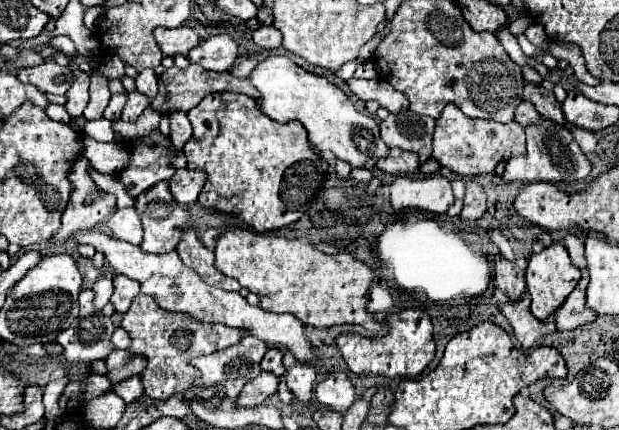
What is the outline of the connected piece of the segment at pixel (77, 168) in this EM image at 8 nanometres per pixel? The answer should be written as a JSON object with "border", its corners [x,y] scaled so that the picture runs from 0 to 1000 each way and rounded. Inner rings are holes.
{"border":[[[123,377],[116,386],[116,395],[110,400],[110,419],[116,423],[120,442],[100,498],[100,526],[87,549],[87,563],[94,567],[103,567],[110,549],[129,530],[152,530],[187,484],[187,456],[165,447],[152,428],[136,377]]]}

